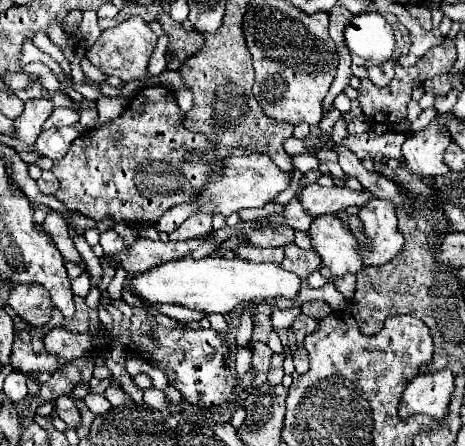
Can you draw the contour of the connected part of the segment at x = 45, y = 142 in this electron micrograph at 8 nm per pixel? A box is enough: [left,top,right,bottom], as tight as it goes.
[34,126,80,160]

